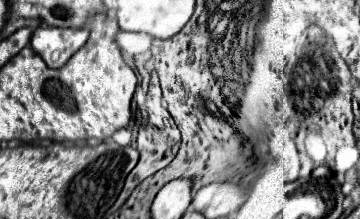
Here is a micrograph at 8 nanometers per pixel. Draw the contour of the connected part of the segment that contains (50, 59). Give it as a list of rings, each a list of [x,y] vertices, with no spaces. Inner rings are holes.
[[[38,28],[32,34],[32,48],[50,68],[62,68],[88,40],[88,28]]]

